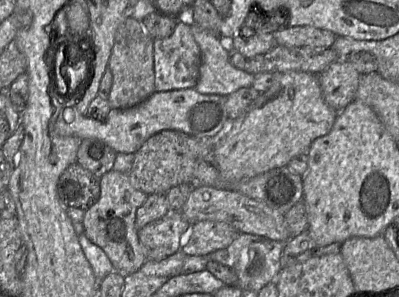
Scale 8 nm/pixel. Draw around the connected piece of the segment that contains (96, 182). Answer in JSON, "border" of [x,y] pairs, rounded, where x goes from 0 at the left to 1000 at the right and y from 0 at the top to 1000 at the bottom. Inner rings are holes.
{"border":[[[188,545],[150,589],[143,650],[160,694],[218,707],[251,663],[251,599]]]}

